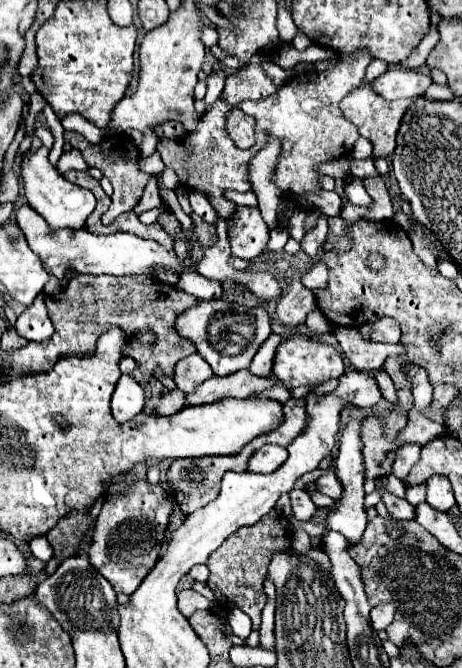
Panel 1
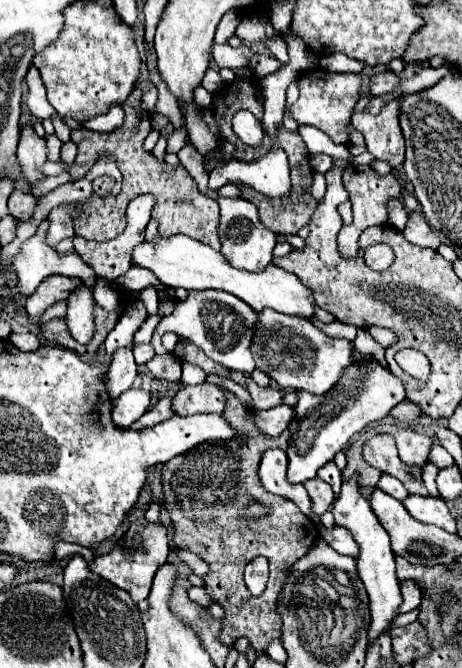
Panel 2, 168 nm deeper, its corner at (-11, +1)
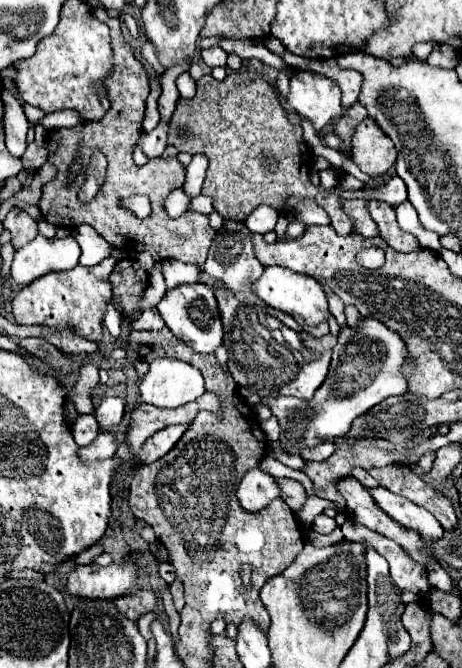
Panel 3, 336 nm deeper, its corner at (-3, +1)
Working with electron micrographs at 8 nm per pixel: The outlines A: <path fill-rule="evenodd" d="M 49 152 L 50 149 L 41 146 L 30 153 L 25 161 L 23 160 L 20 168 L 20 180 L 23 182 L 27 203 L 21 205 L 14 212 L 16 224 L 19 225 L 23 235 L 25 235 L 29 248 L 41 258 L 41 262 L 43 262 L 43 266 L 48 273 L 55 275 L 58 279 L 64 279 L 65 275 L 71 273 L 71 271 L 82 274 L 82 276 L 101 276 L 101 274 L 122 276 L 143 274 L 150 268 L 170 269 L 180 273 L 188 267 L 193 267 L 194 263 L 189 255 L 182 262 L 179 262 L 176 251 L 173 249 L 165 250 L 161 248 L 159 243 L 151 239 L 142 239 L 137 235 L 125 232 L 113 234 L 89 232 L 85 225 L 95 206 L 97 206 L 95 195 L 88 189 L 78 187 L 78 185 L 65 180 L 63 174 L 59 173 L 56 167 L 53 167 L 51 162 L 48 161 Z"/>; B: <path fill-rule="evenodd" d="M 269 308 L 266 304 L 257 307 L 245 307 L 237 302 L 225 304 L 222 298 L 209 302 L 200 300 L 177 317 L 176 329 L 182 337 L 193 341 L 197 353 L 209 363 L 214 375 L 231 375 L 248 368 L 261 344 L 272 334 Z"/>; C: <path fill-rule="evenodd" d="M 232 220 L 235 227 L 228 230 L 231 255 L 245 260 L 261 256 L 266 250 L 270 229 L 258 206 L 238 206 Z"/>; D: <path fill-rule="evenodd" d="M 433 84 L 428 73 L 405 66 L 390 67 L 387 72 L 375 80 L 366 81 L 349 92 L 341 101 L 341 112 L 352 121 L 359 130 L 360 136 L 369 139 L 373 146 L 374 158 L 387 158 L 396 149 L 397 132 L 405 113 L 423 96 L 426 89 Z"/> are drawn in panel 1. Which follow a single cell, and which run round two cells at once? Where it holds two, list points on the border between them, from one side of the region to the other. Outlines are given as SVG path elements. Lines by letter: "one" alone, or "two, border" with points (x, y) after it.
A: two, border (26, 203), (53, 229), (64, 227), (77, 229), (81, 226), (84, 227)
B: one
C: one
D: two, border (371, 81), (372, 88), (387, 99), (401, 97), (417, 98)

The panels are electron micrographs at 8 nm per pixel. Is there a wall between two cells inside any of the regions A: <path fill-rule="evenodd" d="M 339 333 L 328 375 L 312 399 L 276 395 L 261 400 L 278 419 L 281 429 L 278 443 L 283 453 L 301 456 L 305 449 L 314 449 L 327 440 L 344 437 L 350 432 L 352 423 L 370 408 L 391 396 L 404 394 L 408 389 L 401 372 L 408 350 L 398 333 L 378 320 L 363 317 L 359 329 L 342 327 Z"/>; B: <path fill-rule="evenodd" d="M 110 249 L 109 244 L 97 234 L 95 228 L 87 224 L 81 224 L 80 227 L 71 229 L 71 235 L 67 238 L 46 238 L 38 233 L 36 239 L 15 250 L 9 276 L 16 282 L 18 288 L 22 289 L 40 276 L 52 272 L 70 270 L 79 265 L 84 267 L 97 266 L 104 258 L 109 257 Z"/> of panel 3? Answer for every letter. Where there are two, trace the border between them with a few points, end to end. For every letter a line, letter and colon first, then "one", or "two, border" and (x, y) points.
A: one
B: two, border (71, 234), (80, 248), (79, 264)

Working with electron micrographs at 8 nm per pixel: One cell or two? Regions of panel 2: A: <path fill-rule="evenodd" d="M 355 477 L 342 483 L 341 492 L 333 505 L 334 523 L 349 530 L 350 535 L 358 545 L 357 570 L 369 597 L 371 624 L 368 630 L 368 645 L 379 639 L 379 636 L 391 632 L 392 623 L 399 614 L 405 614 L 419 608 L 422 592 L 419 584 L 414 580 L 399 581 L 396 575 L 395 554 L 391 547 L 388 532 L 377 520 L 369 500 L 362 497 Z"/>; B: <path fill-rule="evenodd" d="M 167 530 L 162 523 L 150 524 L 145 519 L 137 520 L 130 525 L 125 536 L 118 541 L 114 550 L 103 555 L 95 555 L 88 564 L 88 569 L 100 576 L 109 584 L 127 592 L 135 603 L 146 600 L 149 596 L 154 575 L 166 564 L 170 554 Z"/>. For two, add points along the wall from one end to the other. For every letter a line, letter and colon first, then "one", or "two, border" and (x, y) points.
A: two, border (400, 581), (399, 587), (402, 600), (398, 609), (399, 613)
B: one

